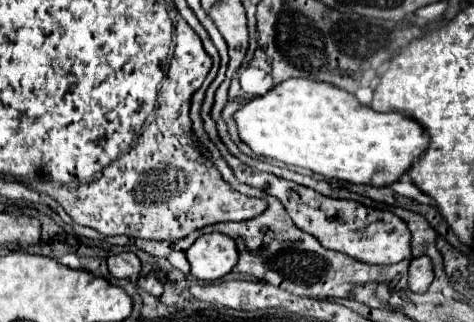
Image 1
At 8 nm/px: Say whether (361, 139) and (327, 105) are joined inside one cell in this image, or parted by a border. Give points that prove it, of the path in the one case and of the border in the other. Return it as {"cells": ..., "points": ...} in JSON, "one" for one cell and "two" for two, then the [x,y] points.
{"cells":"one","points":[[340,121]]}

